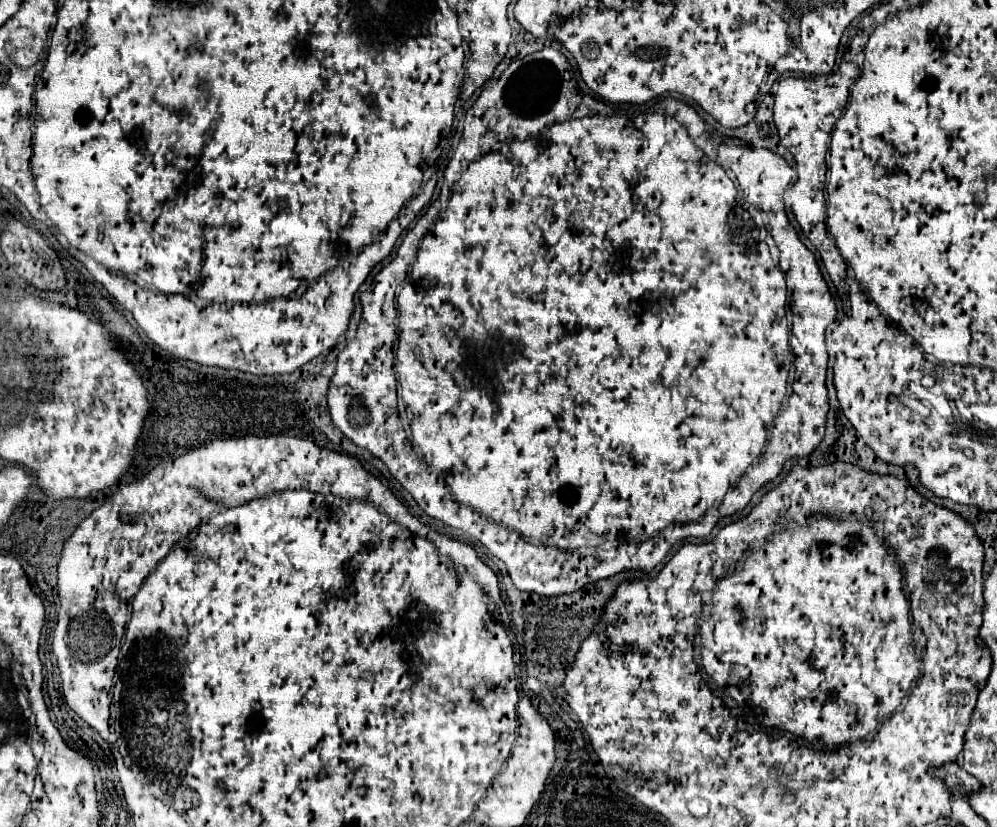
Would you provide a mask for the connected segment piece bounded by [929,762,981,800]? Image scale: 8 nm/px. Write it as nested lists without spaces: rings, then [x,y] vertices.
[[[949,762],[943,766],[931,766],[929,768],[931,776],[937,776],[943,780],[945,788],[951,792],[951,800],[969,800],[971,794],[981,790],[981,784],[969,776],[957,762]]]

